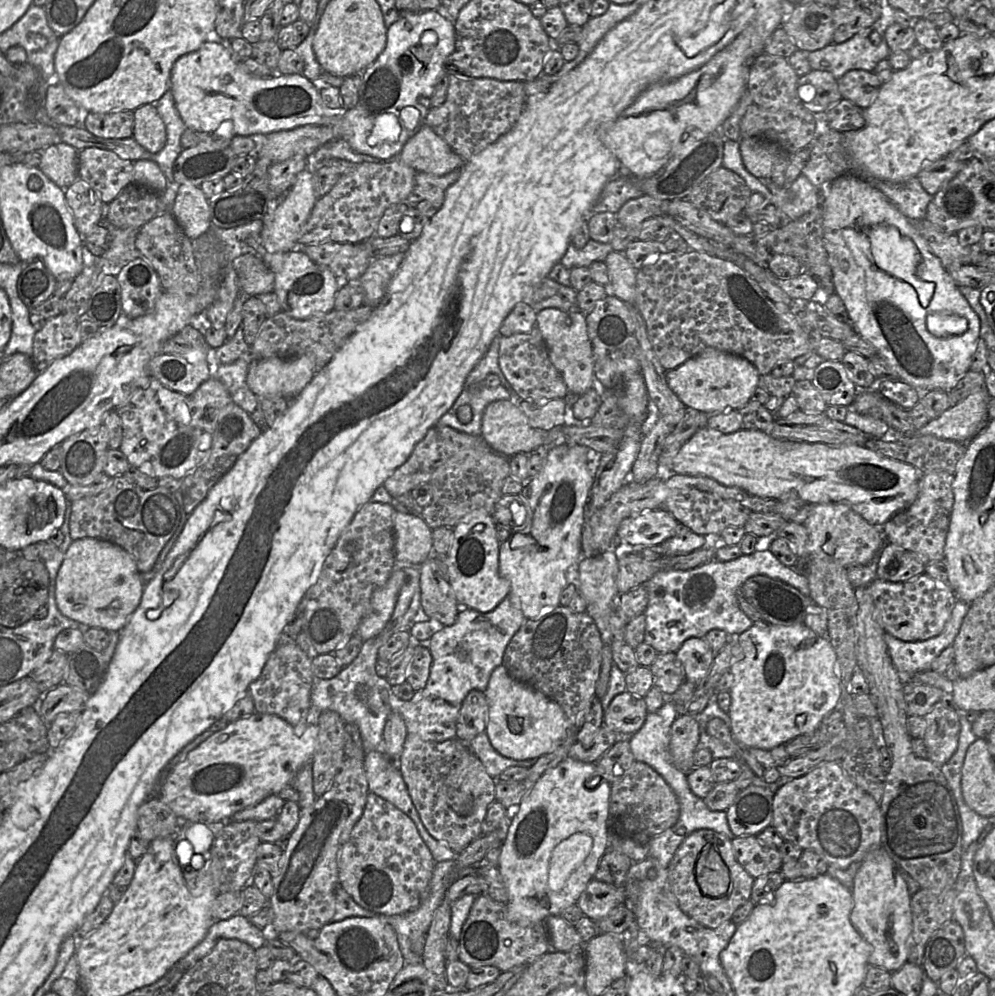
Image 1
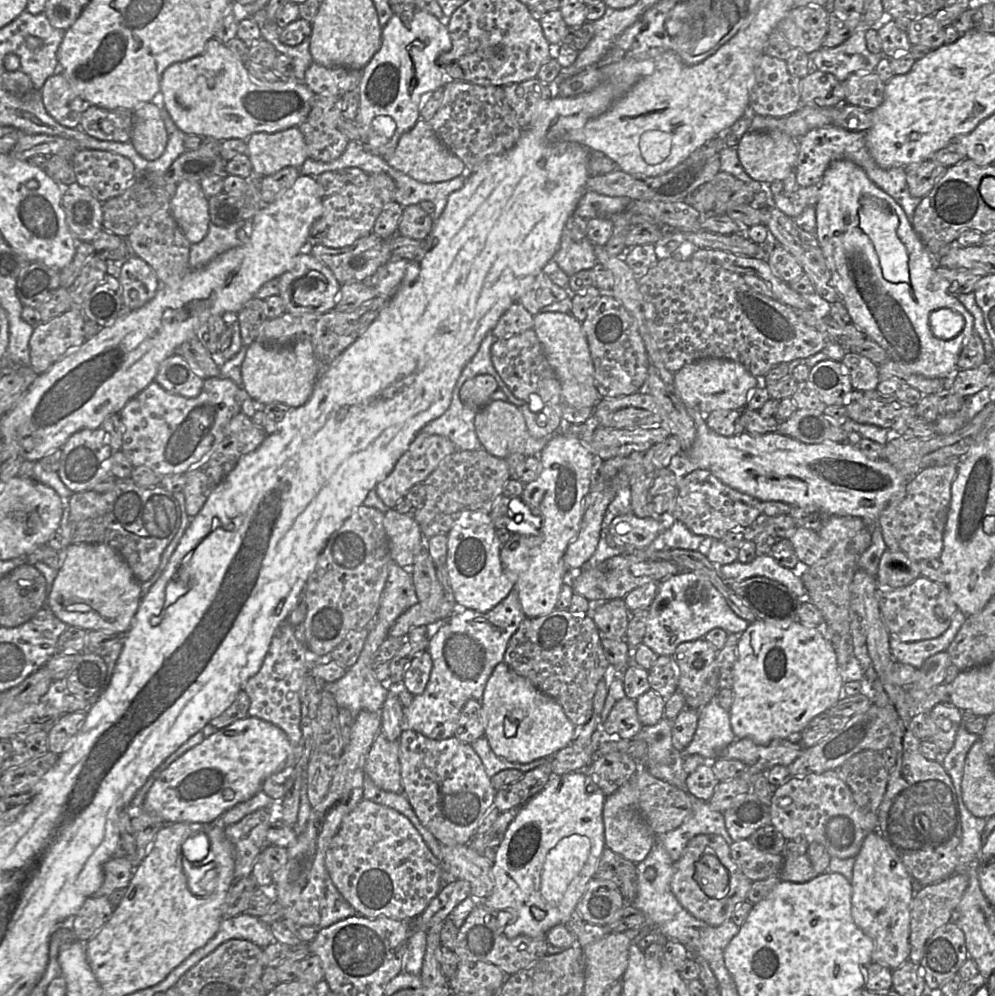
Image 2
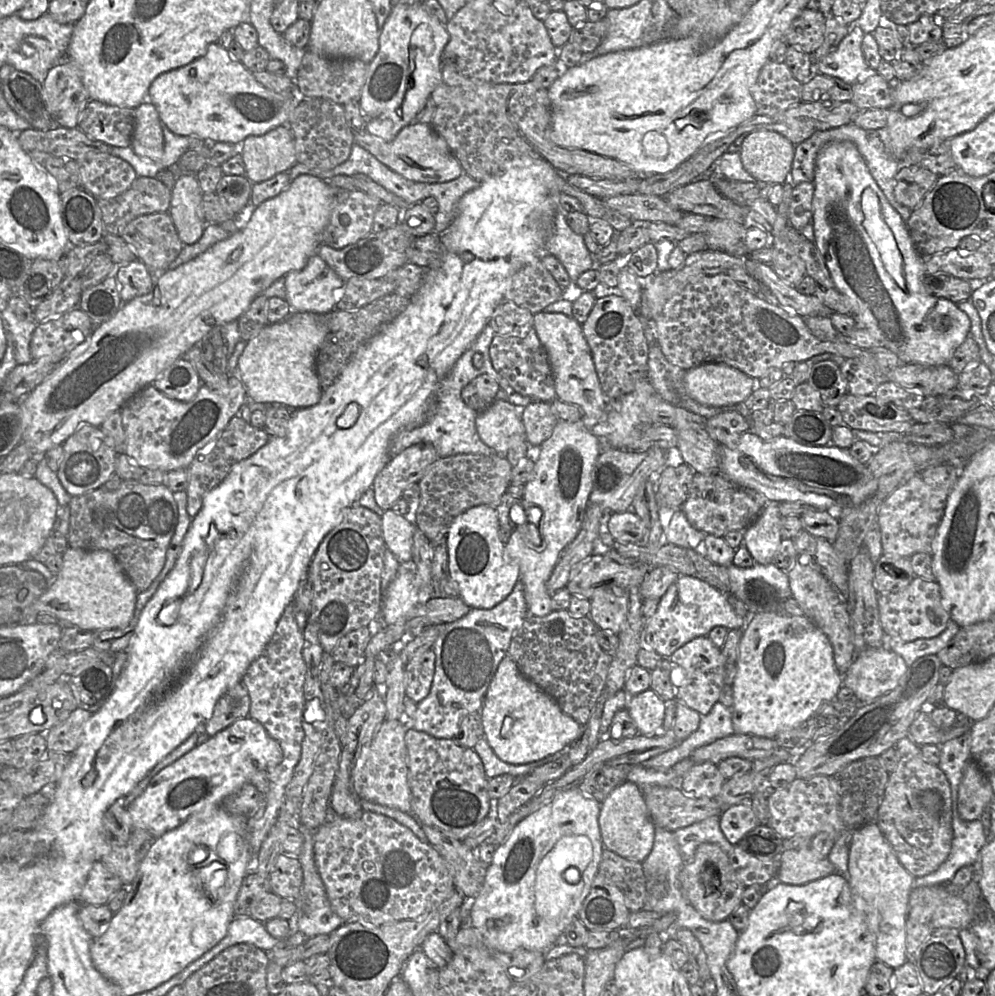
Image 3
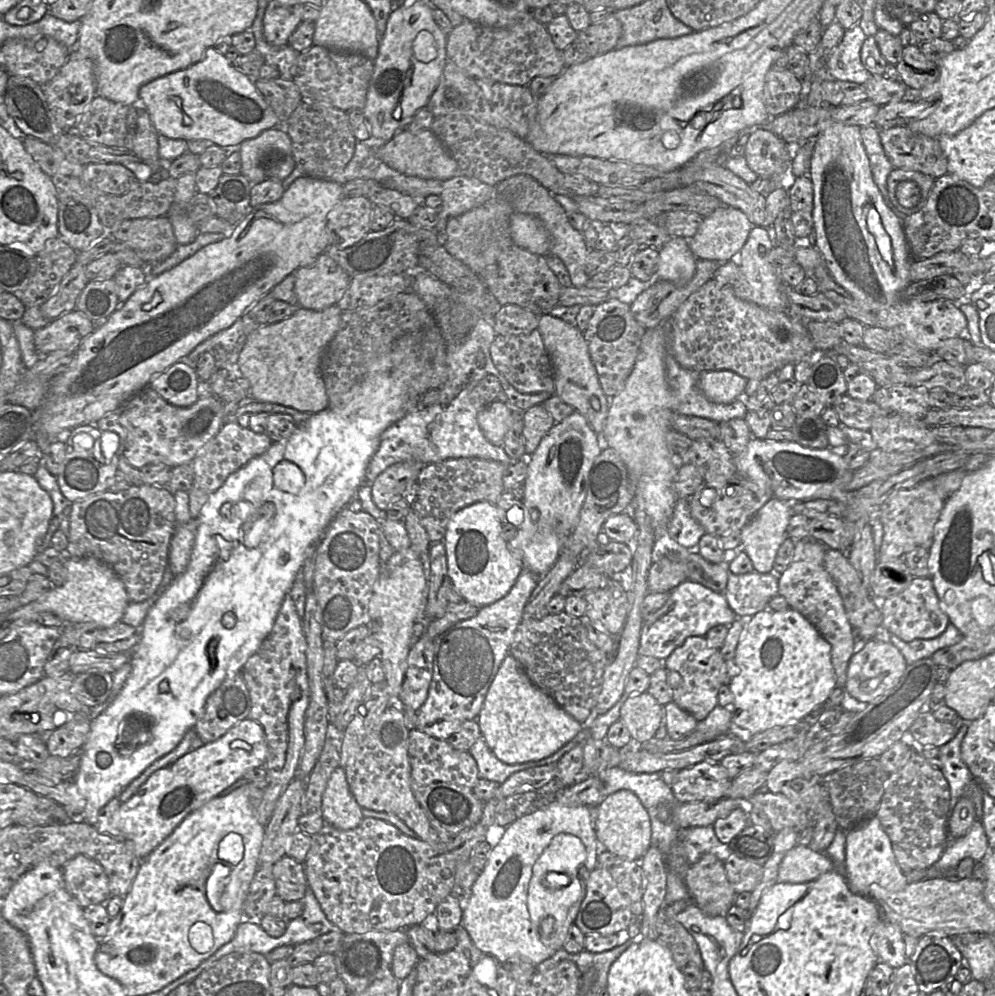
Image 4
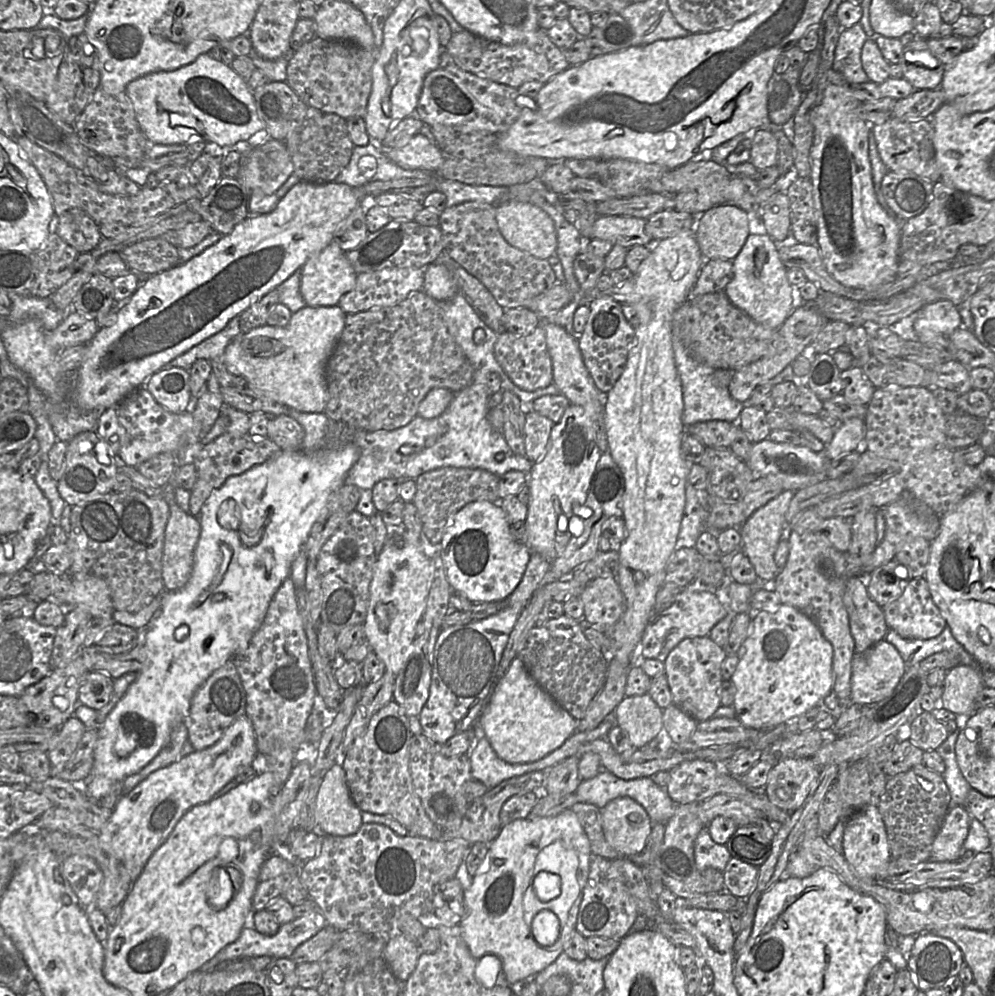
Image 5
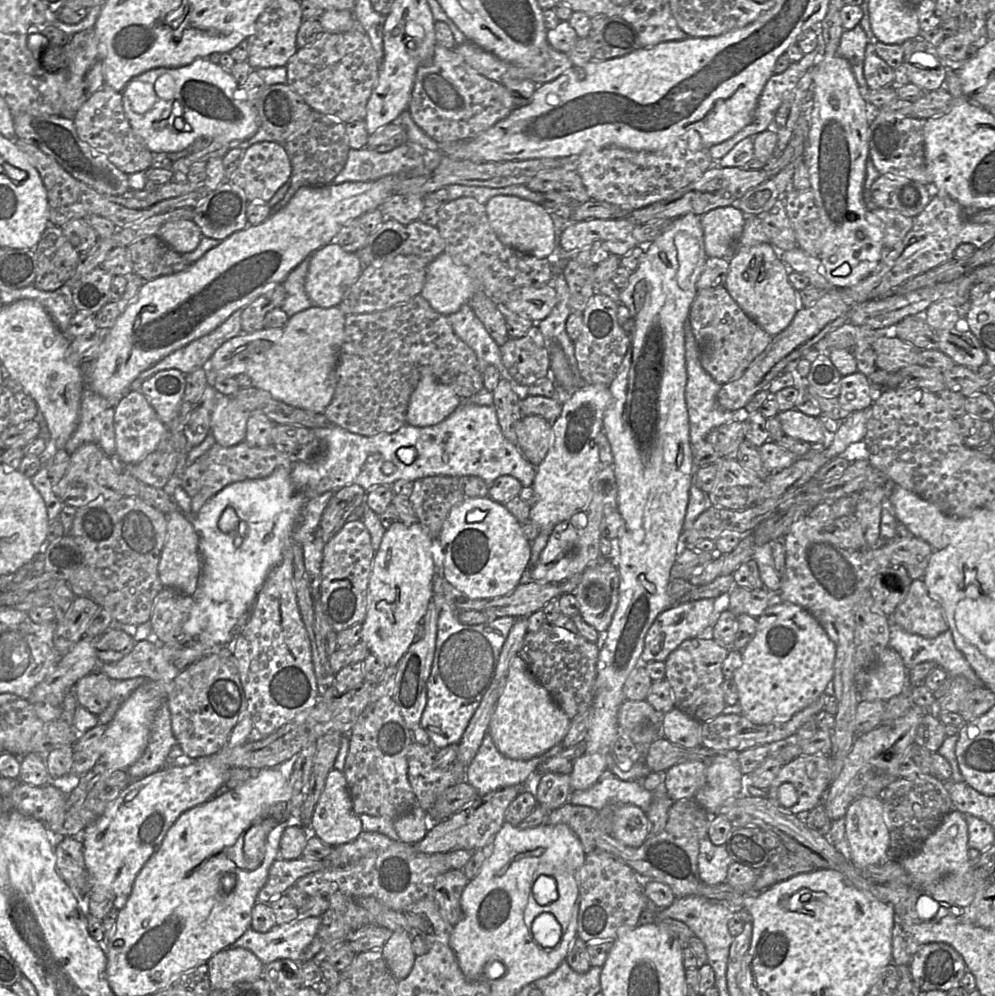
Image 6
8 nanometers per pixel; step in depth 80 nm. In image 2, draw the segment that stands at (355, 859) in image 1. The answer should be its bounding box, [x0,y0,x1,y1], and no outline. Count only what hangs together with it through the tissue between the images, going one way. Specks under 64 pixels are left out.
[325,799,444,920]

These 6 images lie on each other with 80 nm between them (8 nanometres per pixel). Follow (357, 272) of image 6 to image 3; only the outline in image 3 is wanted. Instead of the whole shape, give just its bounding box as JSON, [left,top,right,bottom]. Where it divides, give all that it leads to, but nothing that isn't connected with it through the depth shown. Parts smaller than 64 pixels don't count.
[285,253,345,314]

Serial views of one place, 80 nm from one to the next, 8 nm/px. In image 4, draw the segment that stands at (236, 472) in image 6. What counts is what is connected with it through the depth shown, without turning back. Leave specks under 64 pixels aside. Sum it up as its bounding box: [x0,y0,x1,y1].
[189,421,272,520]

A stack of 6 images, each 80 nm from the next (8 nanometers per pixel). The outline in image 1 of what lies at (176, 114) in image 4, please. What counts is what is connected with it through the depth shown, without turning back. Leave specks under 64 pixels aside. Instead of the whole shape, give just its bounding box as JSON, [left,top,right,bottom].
[170,41,344,136]

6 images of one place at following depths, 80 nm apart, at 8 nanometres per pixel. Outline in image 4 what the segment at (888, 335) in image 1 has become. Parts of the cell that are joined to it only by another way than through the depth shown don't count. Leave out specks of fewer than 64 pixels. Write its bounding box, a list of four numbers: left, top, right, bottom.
[809,122,968,351]

